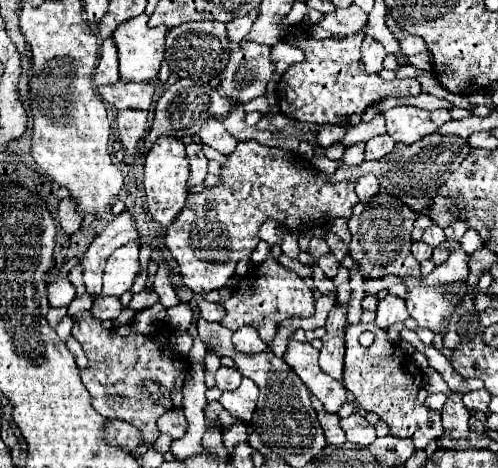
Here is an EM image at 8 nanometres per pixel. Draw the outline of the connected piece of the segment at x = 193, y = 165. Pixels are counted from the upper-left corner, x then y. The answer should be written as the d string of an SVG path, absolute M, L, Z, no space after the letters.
M188 144L186 146L186 152L188 152L188 158L190 158L190 180L188 180L188 190L192 190L194 186L202 184L206 174L208 174L208 160L206 156L202 154L202 148L200 144Z

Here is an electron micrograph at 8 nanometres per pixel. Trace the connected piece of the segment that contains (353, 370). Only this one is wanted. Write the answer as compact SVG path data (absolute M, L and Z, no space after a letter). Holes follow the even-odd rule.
M374 322L346 326L344 340L346 340L344 386L348 392L354 394L360 410L376 412L390 426L392 436L414 438L416 450L426 448L426 444L432 438L440 438L442 436L440 412L432 412L424 404L416 404L416 394L424 386L424 380L422 380L422 370L412 362L412 358L410 358L410 370L408 370L406 354L400 350L400 346L388 342L386 332L378 328ZM364 330L370 330L376 334L376 340L370 348L360 346L358 342L358 336Z

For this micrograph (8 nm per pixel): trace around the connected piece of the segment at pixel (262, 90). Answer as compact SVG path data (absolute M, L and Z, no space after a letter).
M244 40L238 50L230 52L220 82L220 88L230 100L242 104L266 94L266 86L276 70L270 50L270 46Z

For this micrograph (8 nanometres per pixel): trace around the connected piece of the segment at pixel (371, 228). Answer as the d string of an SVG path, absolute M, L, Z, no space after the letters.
M388 192L376 194L372 202L368 204L356 204L354 214L348 220L350 232L352 232L352 242L348 246L352 260L358 264L358 272L364 278L384 278L388 274L396 276L414 276L420 278L420 262L412 256L410 252L410 232L412 224L416 220L416 214L404 206L404 202L396 200Z

